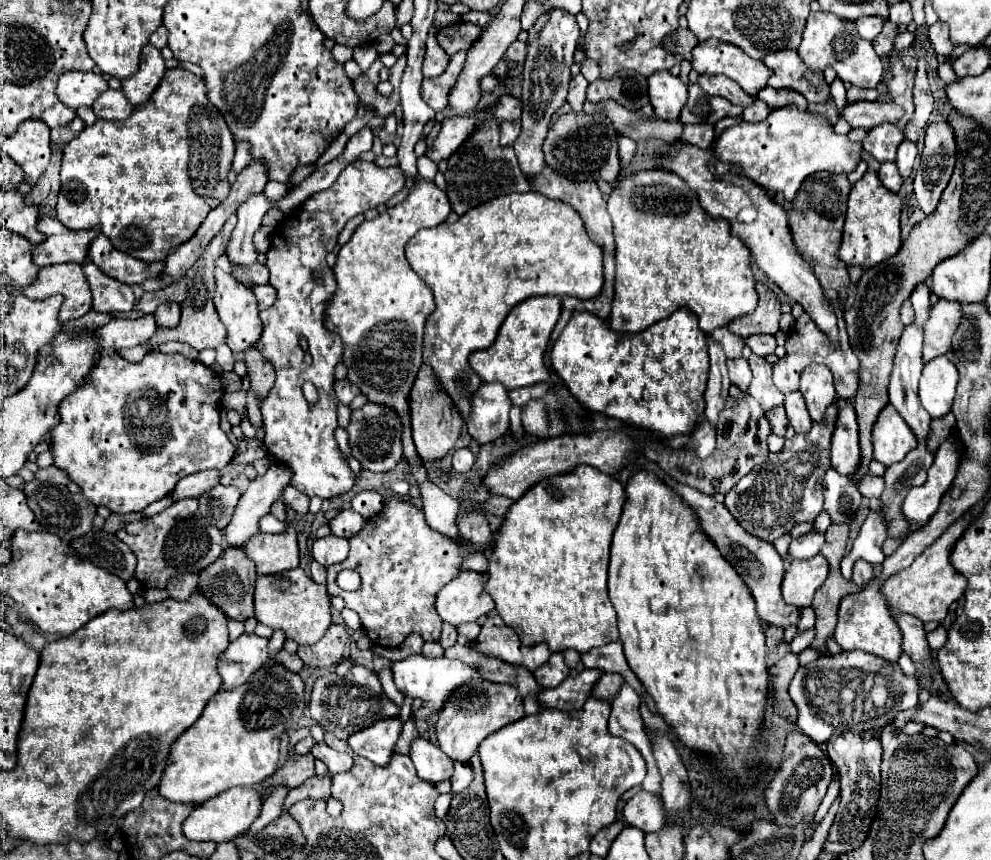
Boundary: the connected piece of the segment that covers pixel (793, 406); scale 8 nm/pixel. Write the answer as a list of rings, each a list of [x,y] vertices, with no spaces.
[[[788,392],[786,400],[784,400],[784,408],[786,408],[792,428],[798,434],[804,434],[812,428],[812,418],[808,416],[808,410],[806,410],[806,404],[804,404],[804,398],[800,396],[800,392]]]

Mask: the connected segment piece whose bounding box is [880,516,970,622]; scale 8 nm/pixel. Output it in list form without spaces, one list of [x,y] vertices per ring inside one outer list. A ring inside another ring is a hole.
[[[962,516],[960,520],[956,520],[932,546],[928,546],[912,562],[912,566],[896,572],[882,584],[880,592],[884,594],[892,616],[906,612],[906,614],[916,616],[920,622],[942,622],[946,618],[950,604],[956,602],[966,590],[966,578],[958,574],[954,566],[950,564],[950,552],[954,548],[954,542],[960,538],[964,528],[968,526],[968,520],[970,520],[968,516]]]

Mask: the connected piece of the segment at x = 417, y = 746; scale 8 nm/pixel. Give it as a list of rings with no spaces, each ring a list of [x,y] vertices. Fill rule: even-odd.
[[[416,738],[410,746],[410,758],[416,766],[416,772],[422,780],[438,784],[442,780],[452,778],[452,758],[442,752],[436,744],[424,738]]]

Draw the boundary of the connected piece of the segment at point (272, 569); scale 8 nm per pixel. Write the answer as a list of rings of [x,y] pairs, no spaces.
[[[288,524],[286,532],[280,534],[256,534],[246,546],[246,554],[254,560],[258,574],[276,574],[298,566],[298,544],[296,530]]]

